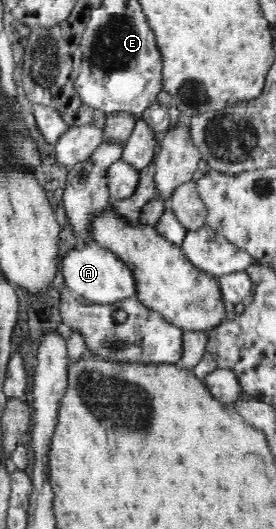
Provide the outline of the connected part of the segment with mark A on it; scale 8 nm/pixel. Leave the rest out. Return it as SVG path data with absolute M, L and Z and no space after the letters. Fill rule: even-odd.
M96 241L83 242L80 247L71 249L62 259L61 271L68 292L93 304L115 305L119 304L119 301L127 300L127 297L134 297L137 293L131 268L110 249L101 247Z

